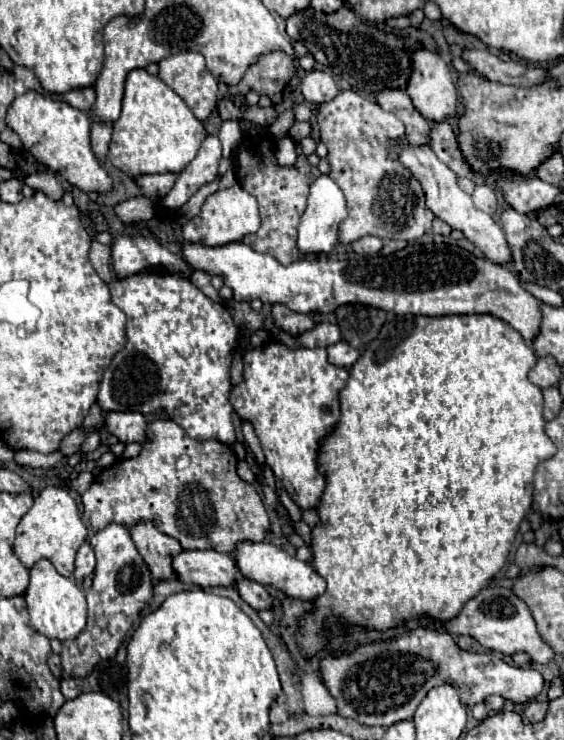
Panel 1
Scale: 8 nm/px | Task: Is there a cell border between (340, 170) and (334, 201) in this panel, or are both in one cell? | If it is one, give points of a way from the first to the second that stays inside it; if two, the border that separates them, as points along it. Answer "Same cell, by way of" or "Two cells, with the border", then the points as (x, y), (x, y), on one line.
Two cells, with the border (329, 175), (331, 180), (343, 191), (348, 208), (347, 219), (344, 219), (339, 228), (339, 245)

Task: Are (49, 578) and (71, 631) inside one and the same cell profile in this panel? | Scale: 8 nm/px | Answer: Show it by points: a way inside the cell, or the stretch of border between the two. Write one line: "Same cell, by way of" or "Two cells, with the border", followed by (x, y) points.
Same cell, by way of (55, 608)

